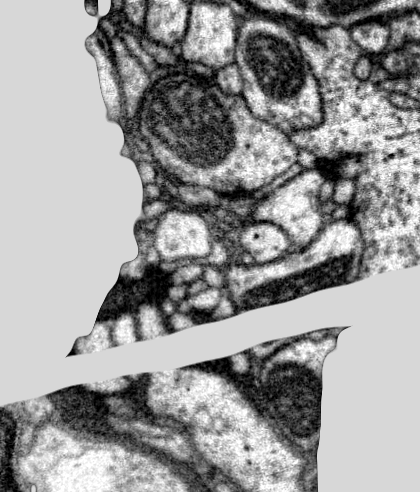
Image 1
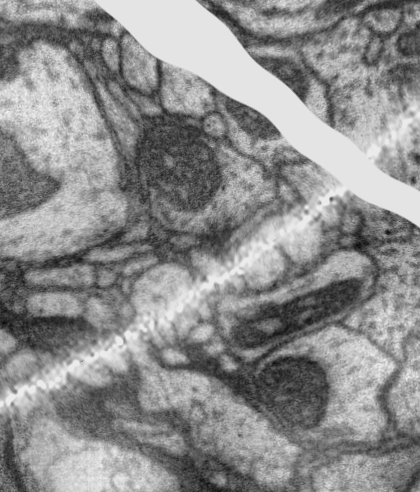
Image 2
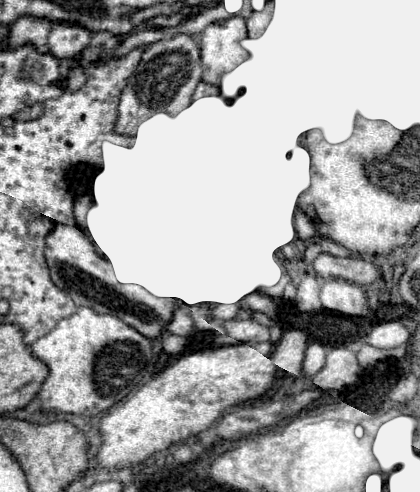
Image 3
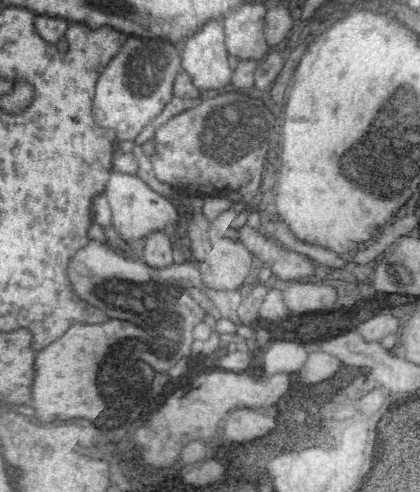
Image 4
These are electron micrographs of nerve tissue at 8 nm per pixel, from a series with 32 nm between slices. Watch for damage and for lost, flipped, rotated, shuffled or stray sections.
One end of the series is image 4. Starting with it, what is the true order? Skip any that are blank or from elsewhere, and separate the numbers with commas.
4, 2, 1, 3

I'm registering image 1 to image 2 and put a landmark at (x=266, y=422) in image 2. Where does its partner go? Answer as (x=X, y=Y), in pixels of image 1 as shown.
(x=271, y=435)

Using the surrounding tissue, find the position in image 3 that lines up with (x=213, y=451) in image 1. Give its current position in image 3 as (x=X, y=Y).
(x=197, y=419)

